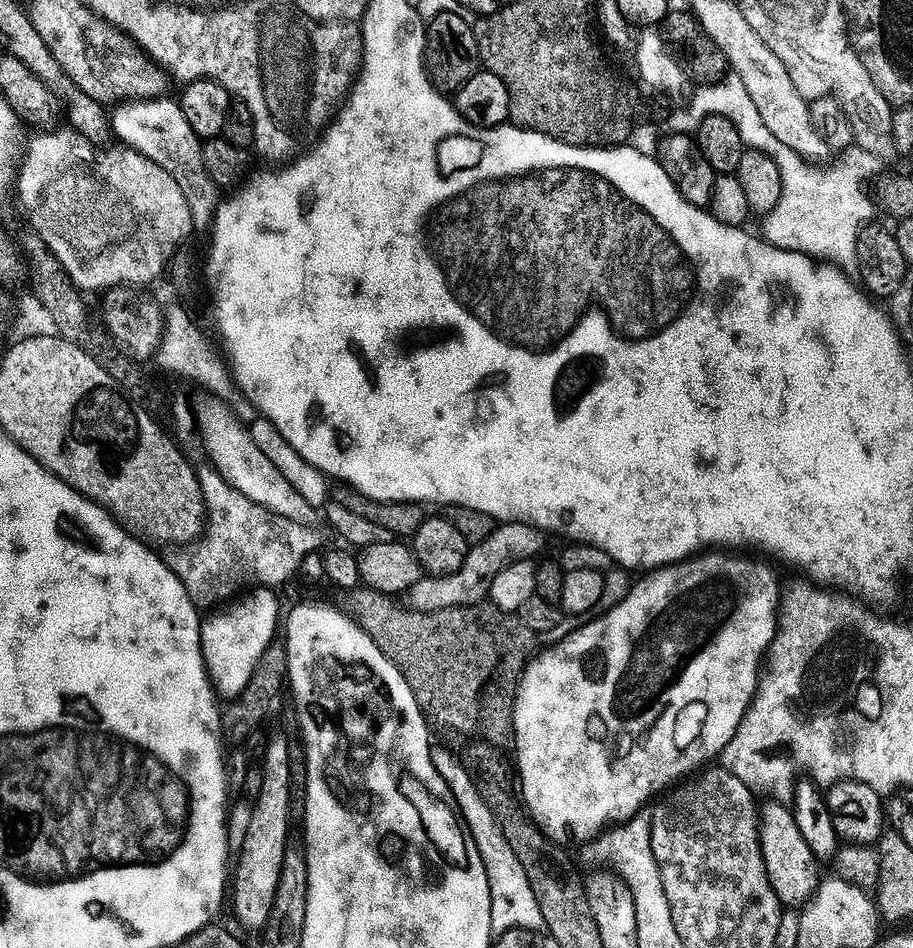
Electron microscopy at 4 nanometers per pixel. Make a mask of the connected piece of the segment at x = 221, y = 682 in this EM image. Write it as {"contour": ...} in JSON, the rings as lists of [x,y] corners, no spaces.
{"contour":[[[272,590],[253,591],[237,599],[227,610],[217,611],[203,621],[204,662],[208,665],[213,688],[228,702],[235,701],[250,686],[256,668],[277,639],[276,631],[279,628],[281,631],[282,612],[280,616],[280,600],[276,596],[279,595]]]}

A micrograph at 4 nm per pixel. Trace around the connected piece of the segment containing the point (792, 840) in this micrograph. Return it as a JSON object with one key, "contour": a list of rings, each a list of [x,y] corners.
{"contour":[[[786,803],[784,804],[768,804],[759,809],[758,819],[760,821],[760,849],[764,855],[764,865],[768,871],[768,877],[772,883],[772,889],[776,892],[781,905],[788,904],[803,905],[805,901],[812,896],[818,887],[818,879],[816,880],[816,856],[812,853],[809,837],[804,836],[798,828],[798,822],[793,809]]]}

